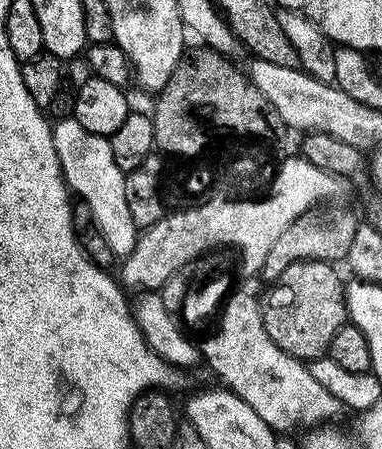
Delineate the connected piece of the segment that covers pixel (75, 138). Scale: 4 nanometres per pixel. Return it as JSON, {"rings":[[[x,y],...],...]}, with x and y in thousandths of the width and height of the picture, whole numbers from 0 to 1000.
{"rings":[[[170,258],[134,281],[139,294],[139,327],[160,367],[160,390],[170,410],[194,434],[202,432],[233,457],[241,501],[254,519],[280,535],[291,561],[322,579],[353,552],[364,528],[364,510],[348,497],[346,477],[335,470],[332,445],[325,443],[327,390],[301,365],[301,347],[291,347],[291,321],[270,303],[249,303],[207,276],[186,258]]]}

